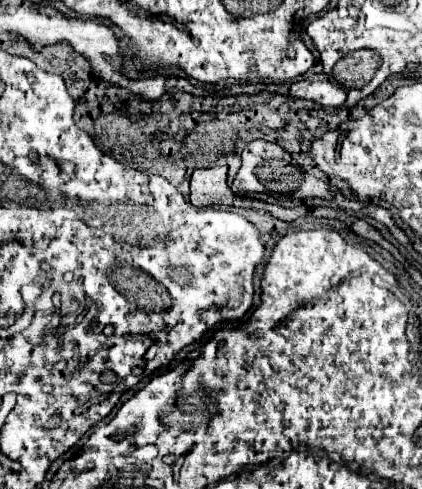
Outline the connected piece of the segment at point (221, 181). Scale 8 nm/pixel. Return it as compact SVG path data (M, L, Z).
M215 166L195 170L191 176L191 204L193 206L241 206L241 208L265 208L263 202L253 198L241 198L227 186L227 166Z

